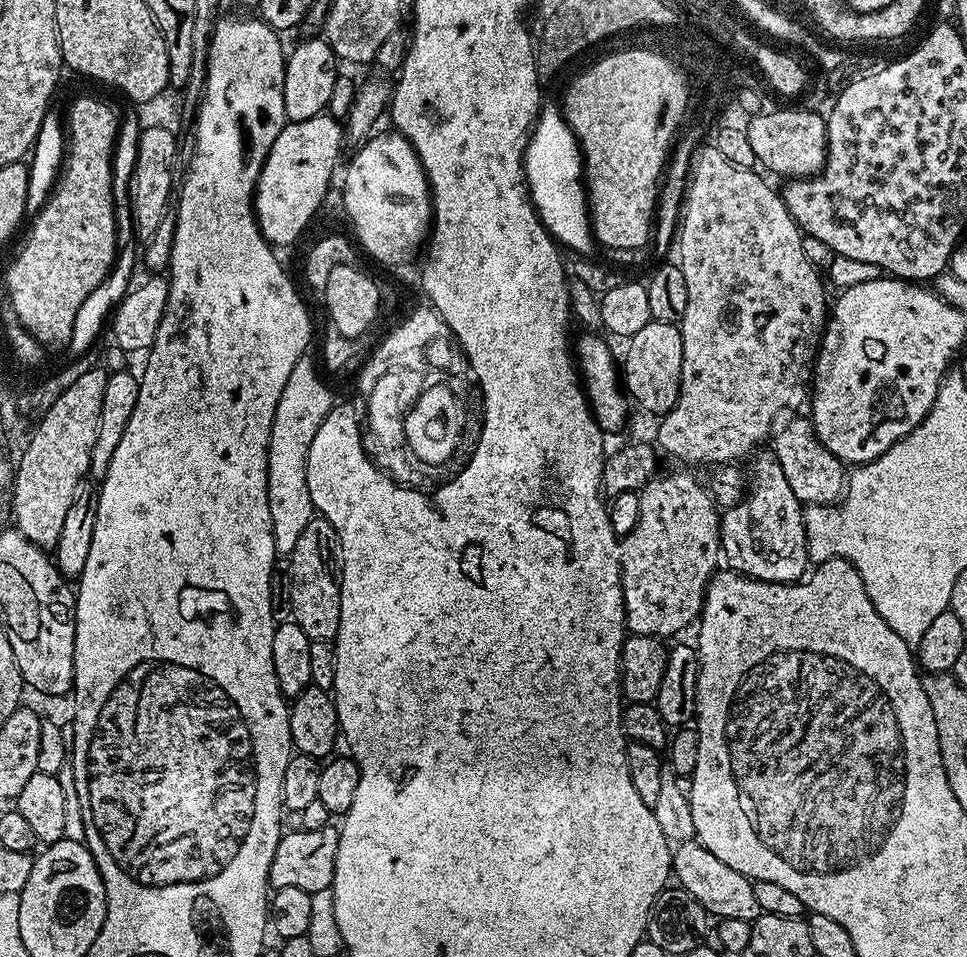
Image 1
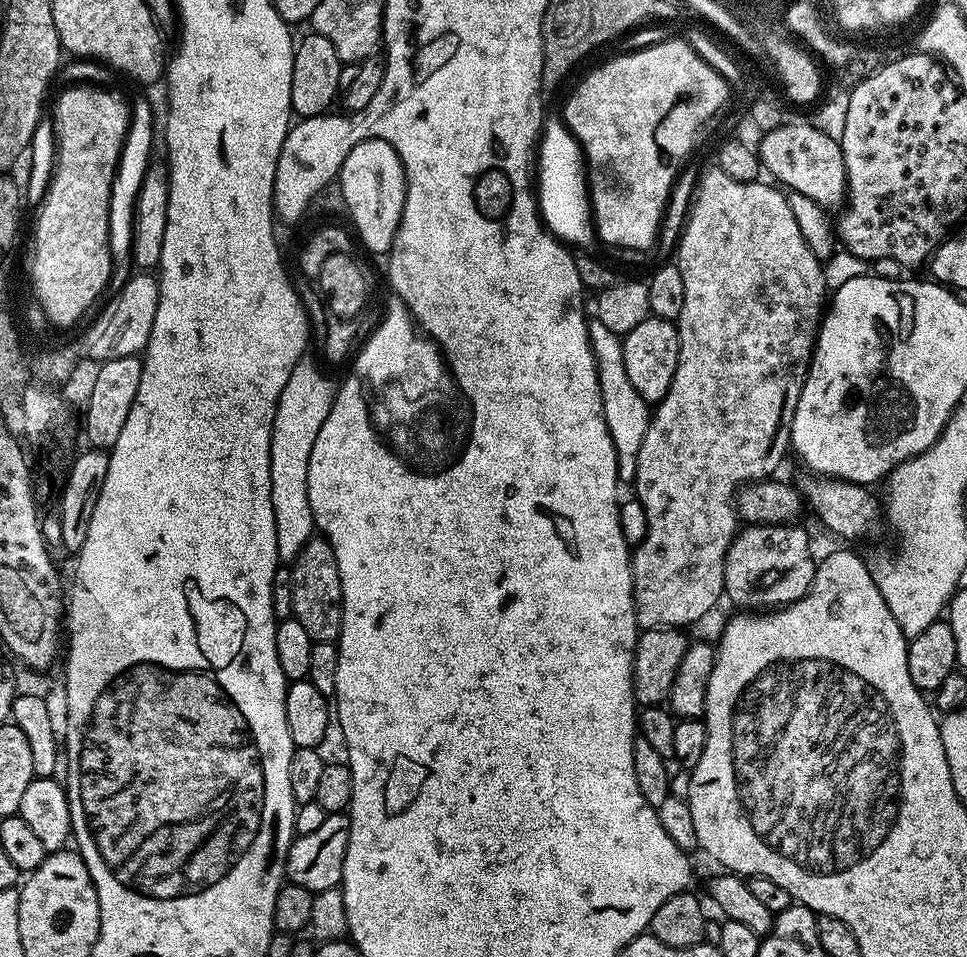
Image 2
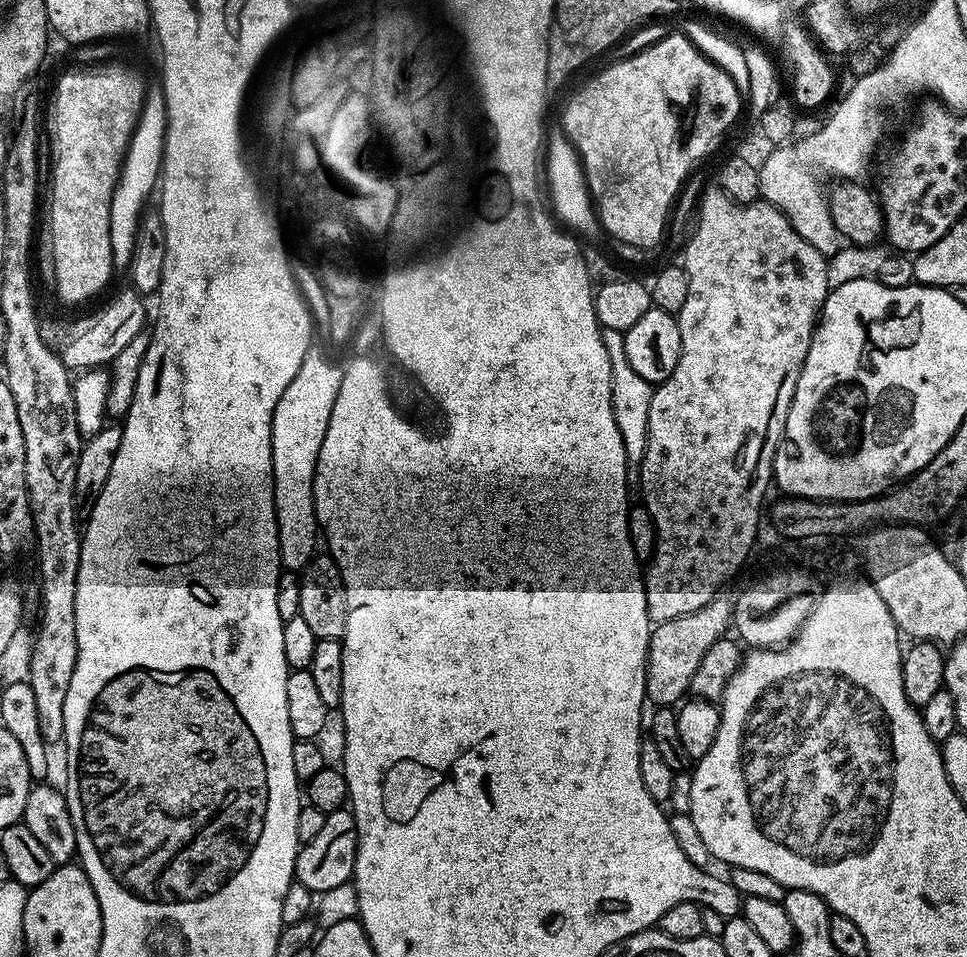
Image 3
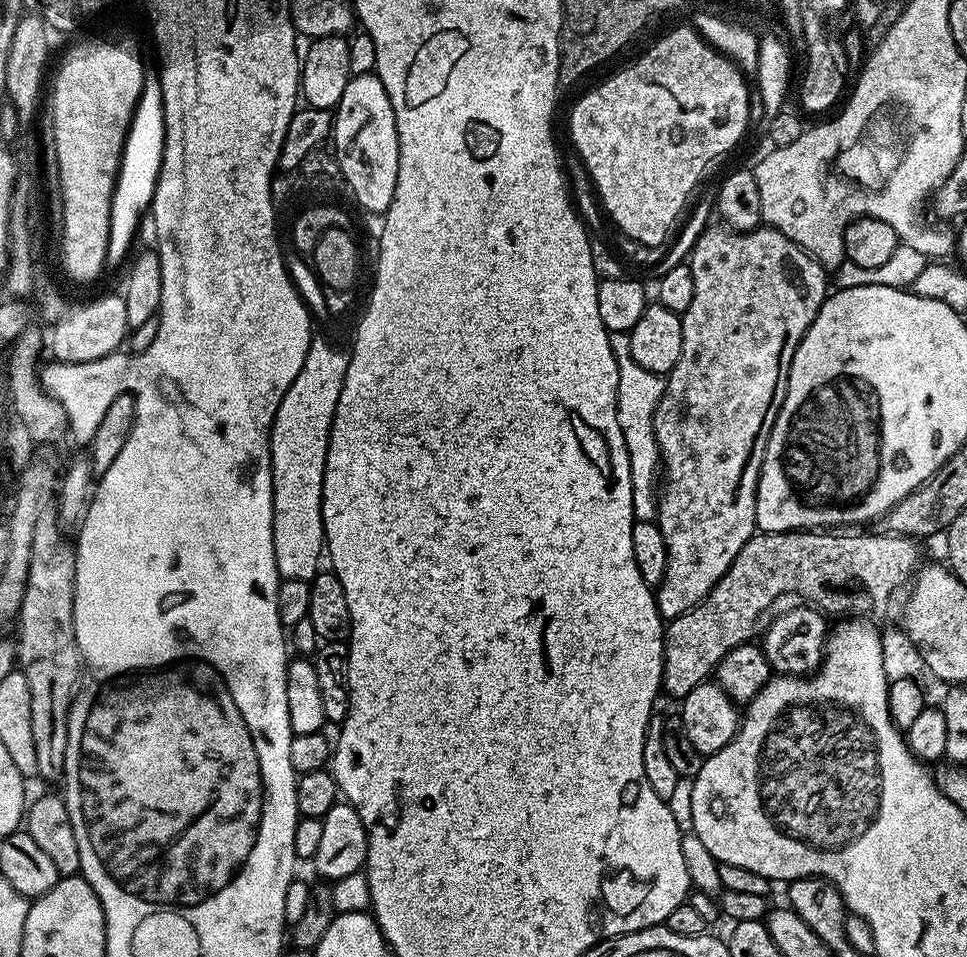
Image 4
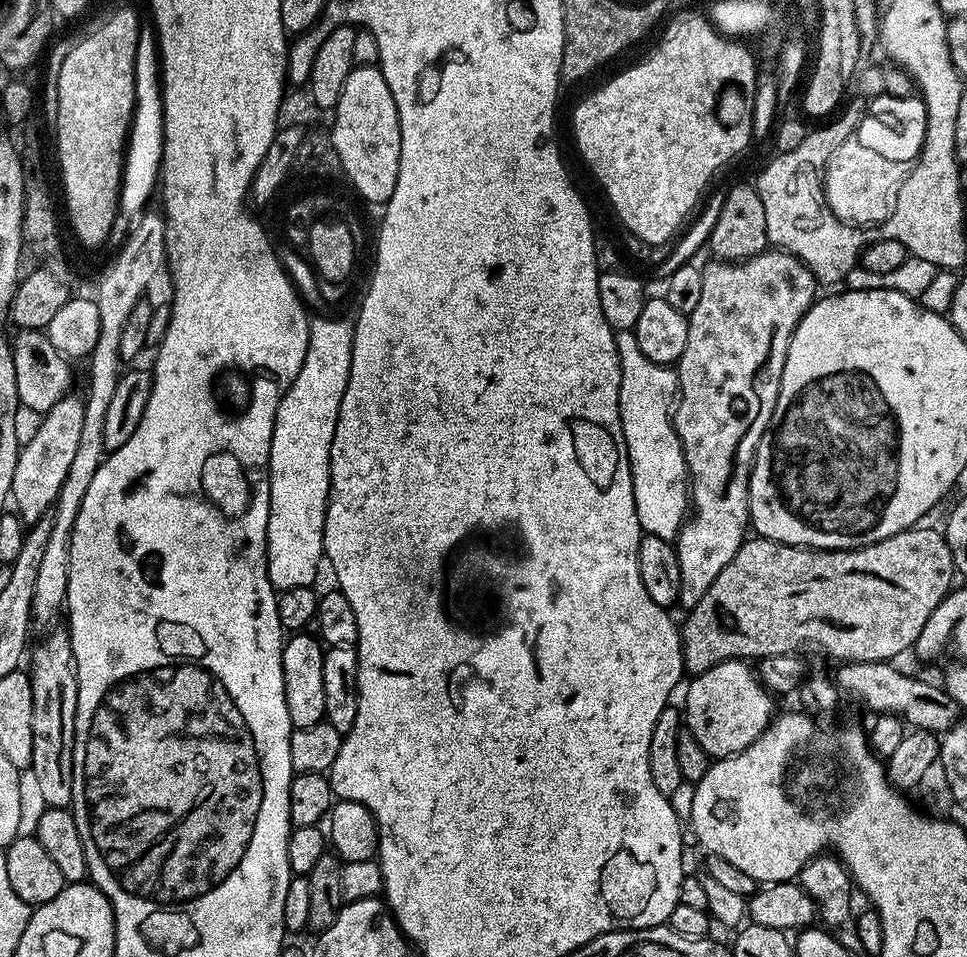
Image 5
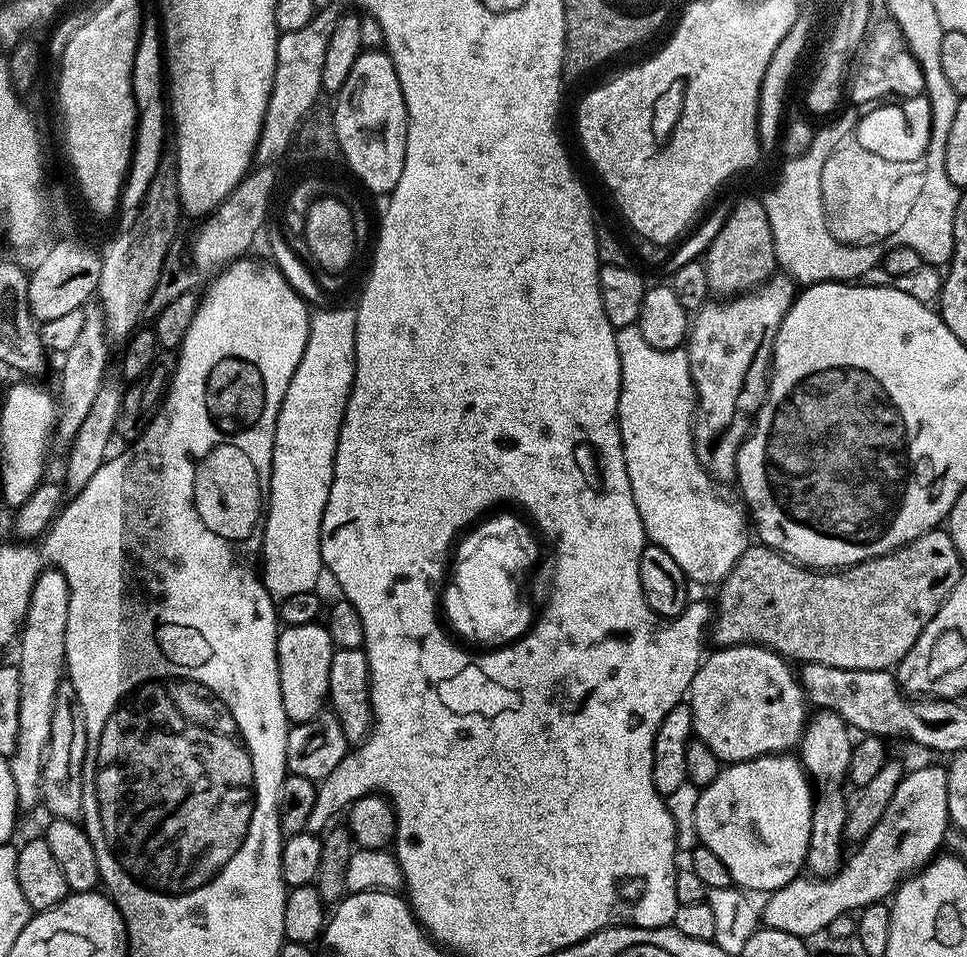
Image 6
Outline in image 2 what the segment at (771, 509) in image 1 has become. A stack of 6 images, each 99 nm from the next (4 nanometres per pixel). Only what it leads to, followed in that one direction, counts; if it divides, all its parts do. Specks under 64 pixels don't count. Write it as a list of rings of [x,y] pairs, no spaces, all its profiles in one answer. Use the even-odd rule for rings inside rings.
[[[750,524],[741,527],[732,540],[724,559],[724,596],[732,599],[740,610],[775,610],[793,604],[810,590],[818,563],[812,557],[812,544],[808,532],[796,524]]]

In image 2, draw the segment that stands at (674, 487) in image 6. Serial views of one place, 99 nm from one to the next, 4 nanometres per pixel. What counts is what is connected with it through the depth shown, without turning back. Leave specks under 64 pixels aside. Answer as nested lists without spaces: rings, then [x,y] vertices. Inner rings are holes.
[[[595,318],[589,319],[588,337],[596,359],[598,380],[602,390],[602,410],[606,414],[606,426],[610,430],[610,438],[614,438],[614,450],[618,458],[618,474],[621,481],[632,482],[636,479],[638,450],[642,450],[642,438],[646,438],[650,405],[647,400],[642,398],[642,394],[638,394],[638,390],[634,390],[634,385],[626,374],[626,358],[622,358],[624,349],[622,337],[614,334],[614,330],[610,330]]]

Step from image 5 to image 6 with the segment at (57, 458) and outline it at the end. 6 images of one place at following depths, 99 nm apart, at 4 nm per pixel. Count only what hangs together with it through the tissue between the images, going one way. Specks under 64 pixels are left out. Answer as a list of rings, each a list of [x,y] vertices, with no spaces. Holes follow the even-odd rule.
[[[96,306],[85,307],[82,330],[78,333],[74,346],[70,346],[70,350],[63,353],[64,365],[60,368],[58,404],[62,411],[58,416],[58,436],[64,442],[70,442],[74,434],[78,434],[78,426],[82,426],[86,414],[90,414],[90,405],[94,403],[102,382],[109,375],[108,347],[110,341],[104,329],[104,313]]]

